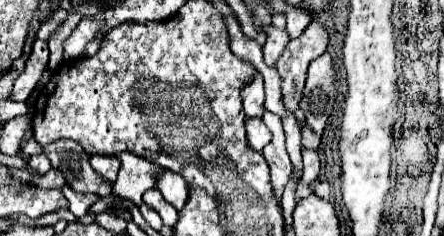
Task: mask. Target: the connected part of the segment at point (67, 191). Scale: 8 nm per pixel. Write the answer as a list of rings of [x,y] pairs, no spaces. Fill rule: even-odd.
[[[63,187],[61,191],[63,191],[65,199],[69,201],[69,211],[71,211],[75,217],[83,217],[83,215],[89,211],[89,207],[99,199],[99,195],[79,193],[79,191],[71,189],[71,187]]]

